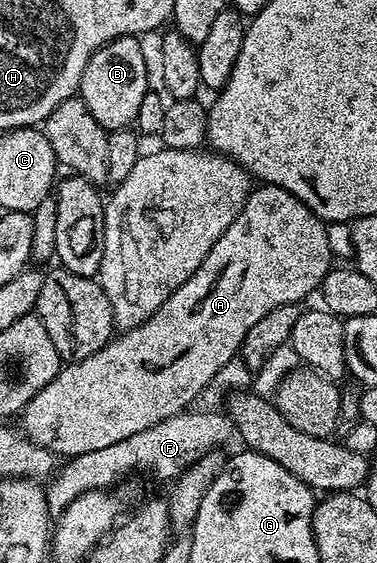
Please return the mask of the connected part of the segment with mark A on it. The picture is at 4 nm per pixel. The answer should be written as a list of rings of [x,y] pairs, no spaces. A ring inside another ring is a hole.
[[[256,184],[245,199],[237,219],[233,219],[233,223],[229,223],[229,227],[225,227],[225,235],[221,235],[221,239],[217,239],[217,243],[213,243],[213,247],[209,251],[209,255],[205,255],[201,267],[197,267],[197,271],[193,275],[189,275],[189,279],[185,279],[185,283],[181,283],[181,287],[177,287],[177,291],[173,291],[173,295],[169,295],[169,299],[165,299],[163,306],[150,319],[137,327],[112,336],[107,345],[101,347],[101,351],[89,355],[89,359],[64,364],[60,368],[59,374],[49,383],[45,383],[45,387],[41,387],[41,391],[37,391],[37,395],[33,395],[33,399],[23,408],[21,414],[22,433],[33,443],[45,447],[50,453],[63,459],[70,459],[77,455],[85,455],[89,451],[101,451],[101,447],[113,447],[113,443],[121,443],[121,439],[129,439],[129,435],[137,435],[137,431],[145,431],[173,415],[190,410],[202,398],[203,391],[213,379],[213,375],[217,374],[217,371],[225,363],[239,356],[239,348],[245,343],[245,335],[249,335],[249,330],[256,323],[261,323],[261,318],[264,315],[269,315],[269,311],[282,305],[294,305],[302,302],[302,297],[309,296],[314,289],[316,292],[322,286],[325,275],[332,267],[333,258],[329,251],[327,225],[323,220],[312,209],[305,207],[305,203],[301,203],[301,199],[297,199],[289,191],[276,185]]]

